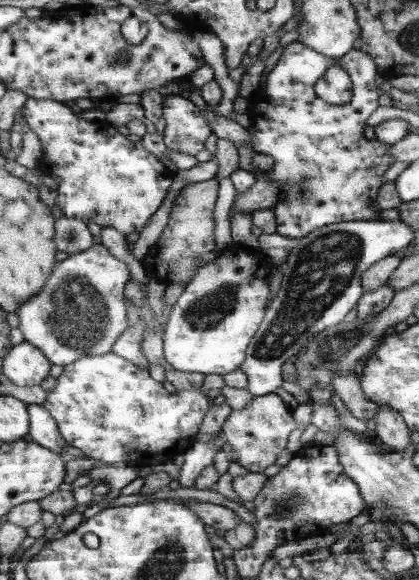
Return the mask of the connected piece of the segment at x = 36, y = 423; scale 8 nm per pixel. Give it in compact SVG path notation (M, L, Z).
M27 404L27 409L30 410L30 418L31 418L31 437L33 439L34 443L37 443L39 445L42 446L46 446L47 449L50 450L54 450L55 453L61 454L62 457L65 457L62 453L61 453L61 449L64 445L66 445L65 440L63 440L63 437L61 436L61 433L58 431L57 425L56 425L56 421L53 419L53 416L49 413L49 411L47 411L47 408L45 406L39 405L39 404Z

